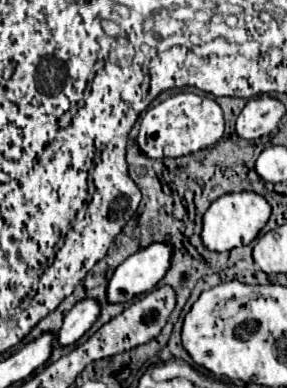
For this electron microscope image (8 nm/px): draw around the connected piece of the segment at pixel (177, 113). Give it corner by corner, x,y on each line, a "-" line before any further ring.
181,92
145,112
145,116
141,118
137,144
141,152
153,160
179,158
215,146
223,138
223,128
225,128
223,112
213,98

